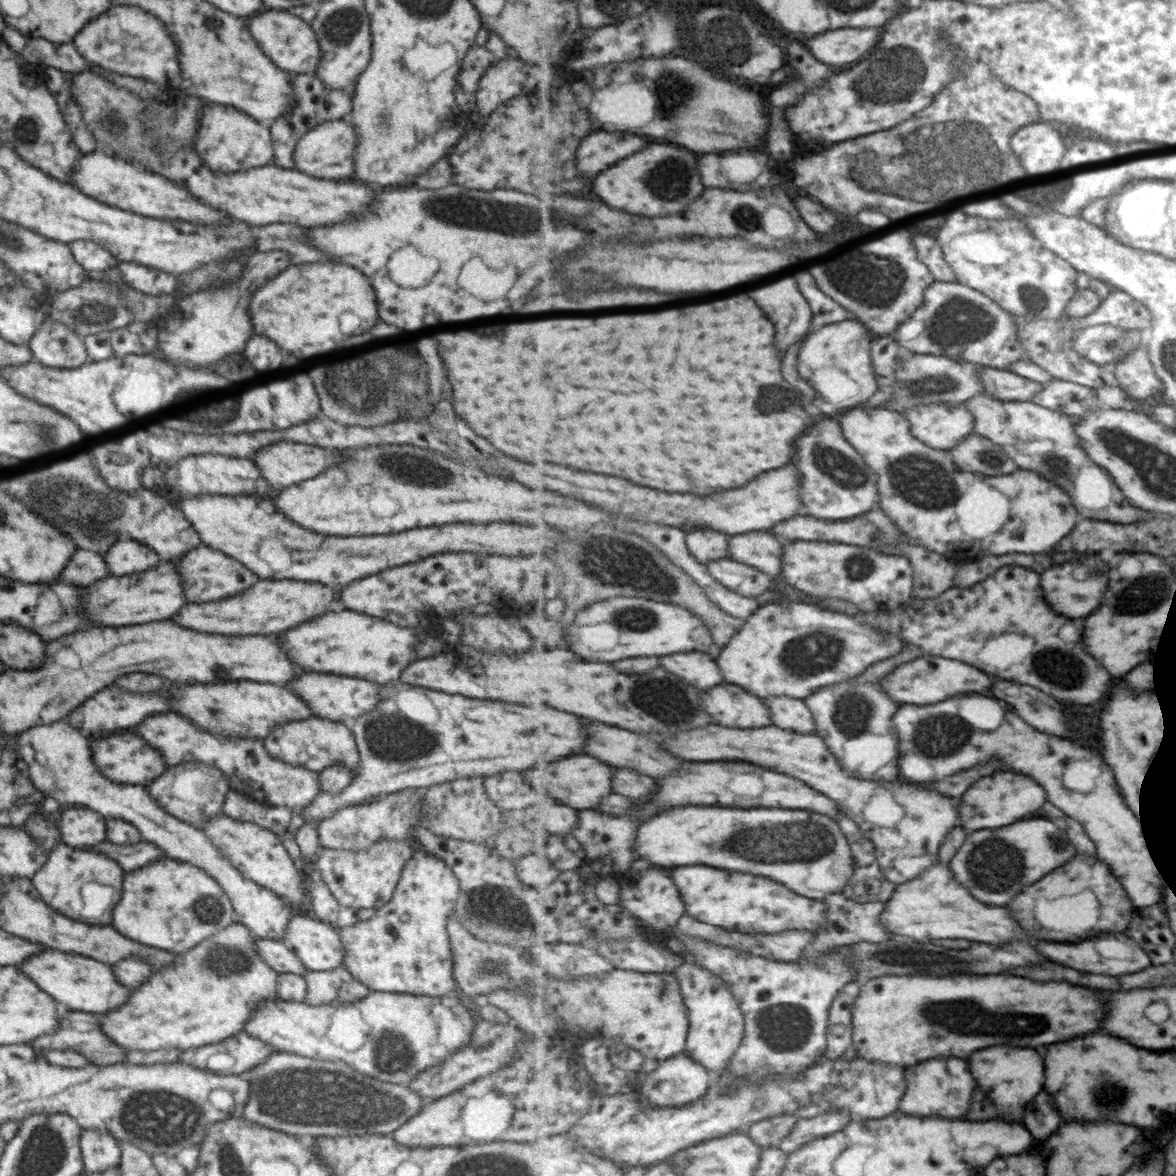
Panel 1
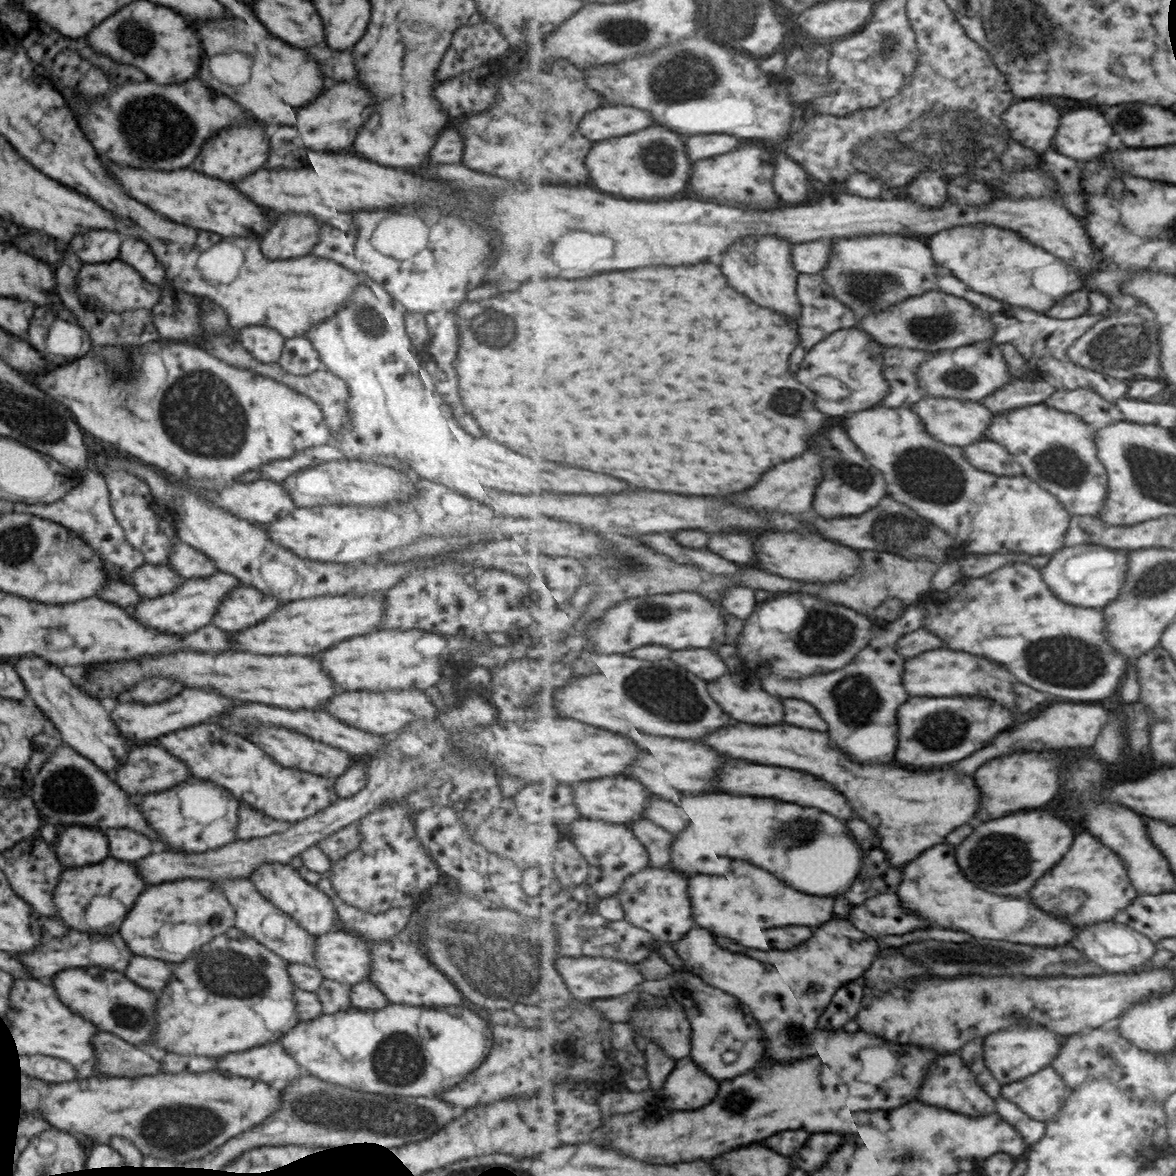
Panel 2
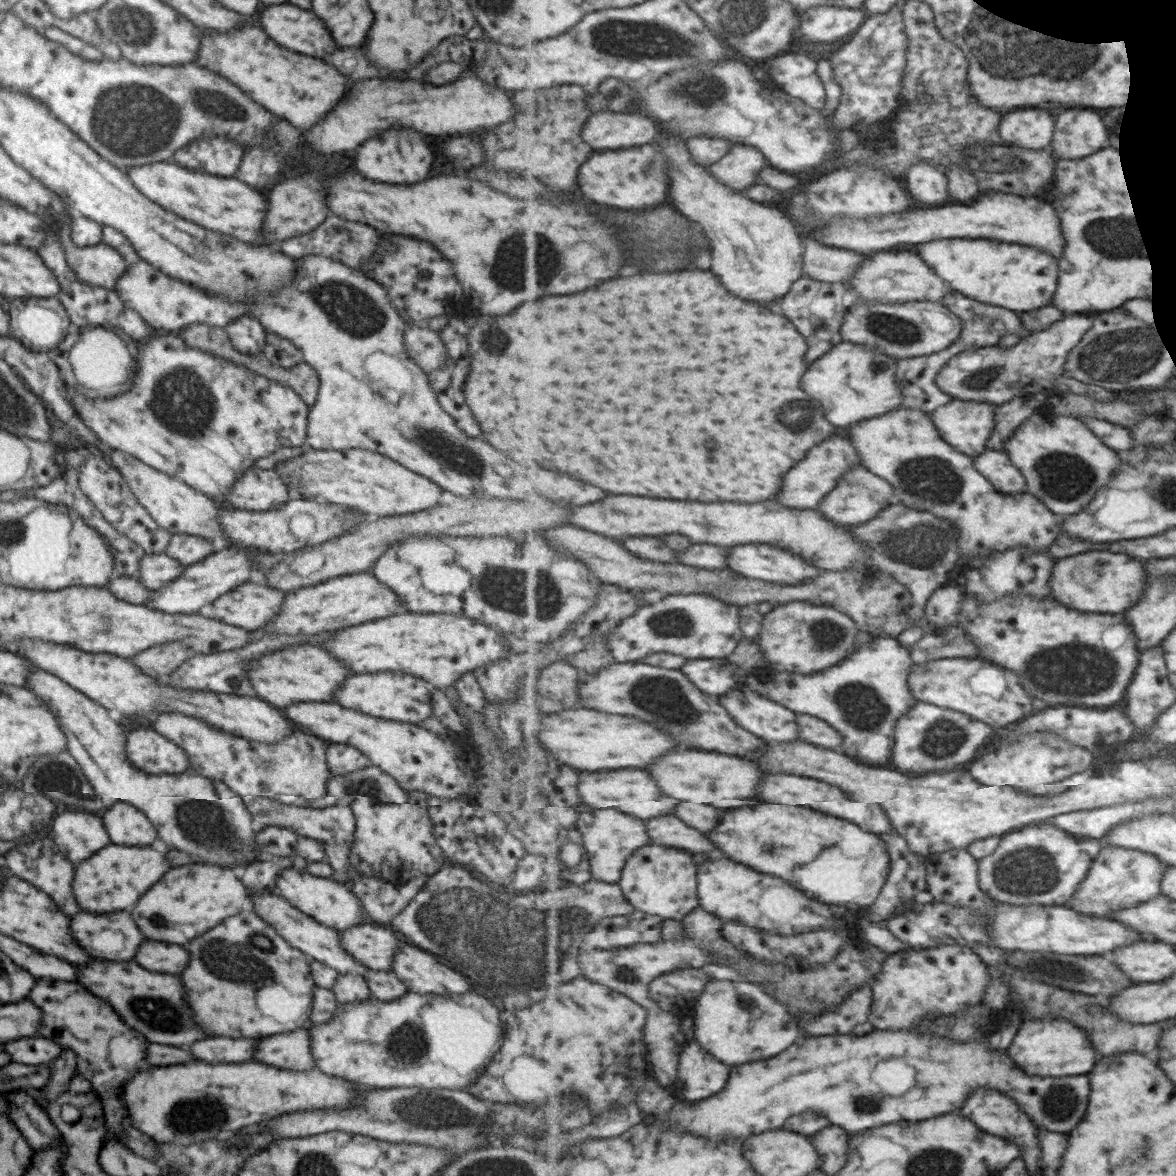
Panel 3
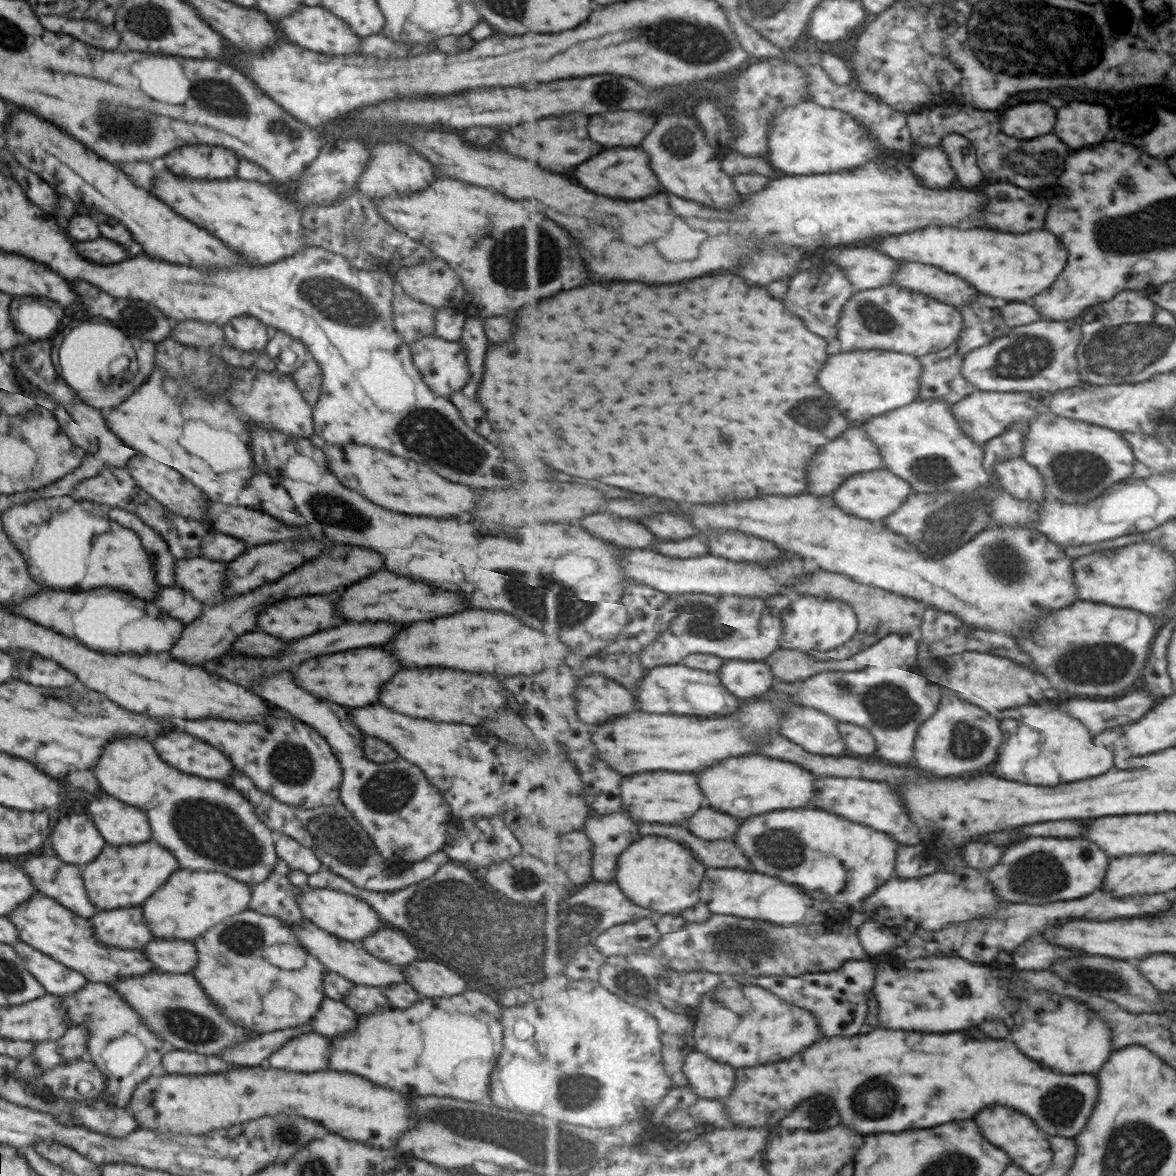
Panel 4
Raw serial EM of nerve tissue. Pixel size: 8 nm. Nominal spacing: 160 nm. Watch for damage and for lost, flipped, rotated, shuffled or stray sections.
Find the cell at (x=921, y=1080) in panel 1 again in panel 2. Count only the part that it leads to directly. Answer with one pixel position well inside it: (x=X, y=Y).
(x=952, y=1086)

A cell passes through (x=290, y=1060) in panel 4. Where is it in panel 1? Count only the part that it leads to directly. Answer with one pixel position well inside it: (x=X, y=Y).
(x=233, y=1057)

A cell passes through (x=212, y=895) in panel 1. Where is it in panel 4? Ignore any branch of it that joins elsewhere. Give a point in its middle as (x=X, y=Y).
(x=191, y=901)

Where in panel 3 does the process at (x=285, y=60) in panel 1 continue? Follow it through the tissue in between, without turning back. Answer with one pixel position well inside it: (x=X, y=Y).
(x=301, y=31)

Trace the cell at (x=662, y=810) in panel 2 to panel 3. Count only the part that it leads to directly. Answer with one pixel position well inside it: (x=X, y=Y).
(x=696, y=813)

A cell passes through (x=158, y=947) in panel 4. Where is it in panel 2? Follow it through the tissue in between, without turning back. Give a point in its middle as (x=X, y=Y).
(x=150, y=974)

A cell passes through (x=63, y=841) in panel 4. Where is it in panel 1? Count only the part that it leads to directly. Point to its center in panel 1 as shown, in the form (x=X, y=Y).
(x=79, y=827)

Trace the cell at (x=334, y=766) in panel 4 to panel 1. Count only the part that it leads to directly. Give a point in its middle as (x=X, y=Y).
(x=250, y=771)

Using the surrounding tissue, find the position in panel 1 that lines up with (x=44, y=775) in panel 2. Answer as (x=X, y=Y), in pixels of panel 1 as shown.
(x=36, y=756)

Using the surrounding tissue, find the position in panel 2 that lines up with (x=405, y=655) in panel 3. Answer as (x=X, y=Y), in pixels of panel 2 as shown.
(x=422, y=665)

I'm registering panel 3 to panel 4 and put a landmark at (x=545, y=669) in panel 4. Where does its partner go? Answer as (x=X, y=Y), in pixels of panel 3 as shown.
(x=524, y=666)

